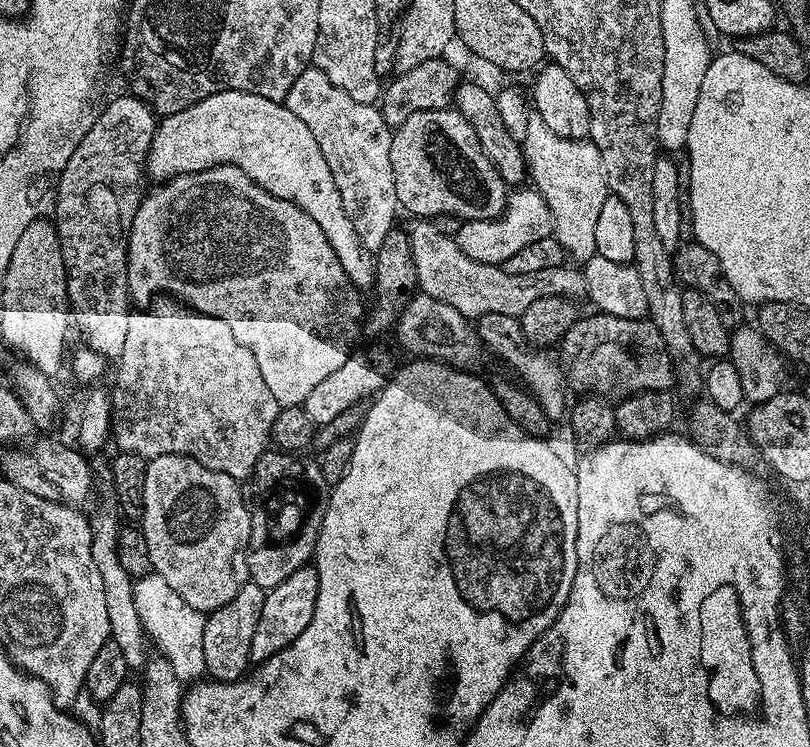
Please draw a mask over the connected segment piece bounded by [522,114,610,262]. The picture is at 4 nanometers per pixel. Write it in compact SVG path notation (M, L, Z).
M535 114L528 117L529 126L522 141L524 162L531 183L539 192L552 215L552 235L564 247L565 253L576 262L589 260L596 255L594 230L602 211L602 202L610 195L606 182L606 170L602 170L602 154L592 141L562 138L542 122Z

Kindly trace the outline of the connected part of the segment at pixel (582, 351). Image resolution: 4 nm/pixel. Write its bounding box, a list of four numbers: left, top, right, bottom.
[558,315,674,402]

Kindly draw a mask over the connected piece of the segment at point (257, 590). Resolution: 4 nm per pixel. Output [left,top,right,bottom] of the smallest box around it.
[202,582,265,681]

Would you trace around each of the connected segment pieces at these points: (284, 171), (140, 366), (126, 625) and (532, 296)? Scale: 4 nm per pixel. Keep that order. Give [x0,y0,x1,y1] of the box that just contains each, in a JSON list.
[[146,90,376,290],[110,302,280,482],[91,511,150,670],[407,218,585,318]]

